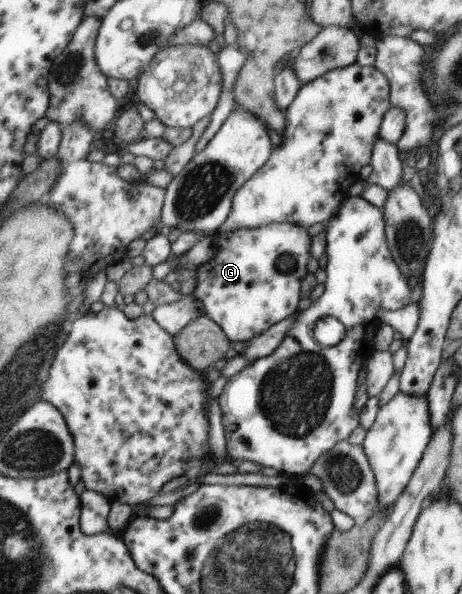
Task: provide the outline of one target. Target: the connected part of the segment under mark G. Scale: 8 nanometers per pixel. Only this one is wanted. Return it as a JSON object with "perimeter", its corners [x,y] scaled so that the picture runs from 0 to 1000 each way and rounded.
{"perimeter":[[[584,375],[554,386],[511,386],[463,399],[463,411],[463,433],[420,456],[420,498],[439,508],[439,527],[476,547],[498,576],[550,571],[641,524],[649,470],[662,463],[662,443],[671,436],[671,399],[649,375]]]}

